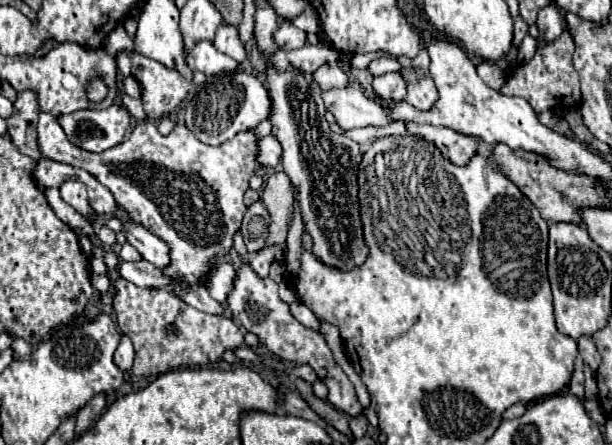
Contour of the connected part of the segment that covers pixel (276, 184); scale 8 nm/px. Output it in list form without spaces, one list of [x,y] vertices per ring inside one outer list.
[[[277,168],[269,176],[263,188],[261,202],[265,204],[269,218],[271,218],[269,228],[267,228],[267,246],[285,244],[285,238],[289,232],[287,224],[293,218],[293,194],[291,194],[289,178],[285,176],[281,168]]]

